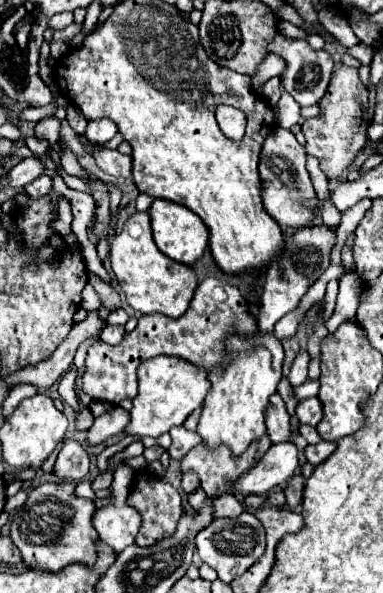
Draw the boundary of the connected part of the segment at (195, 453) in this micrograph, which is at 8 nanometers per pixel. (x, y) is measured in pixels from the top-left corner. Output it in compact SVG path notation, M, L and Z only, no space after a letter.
M264 434L256 442L252 442L240 456L234 456L232 450L222 444L216 448L200 444L182 458L182 472L194 470L200 476L200 486L206 490L206 494L216 496L218 492L226 490L230 480L238 478L244 470L250 470L254 462L264 456L270 444L272 442L268 434Z

